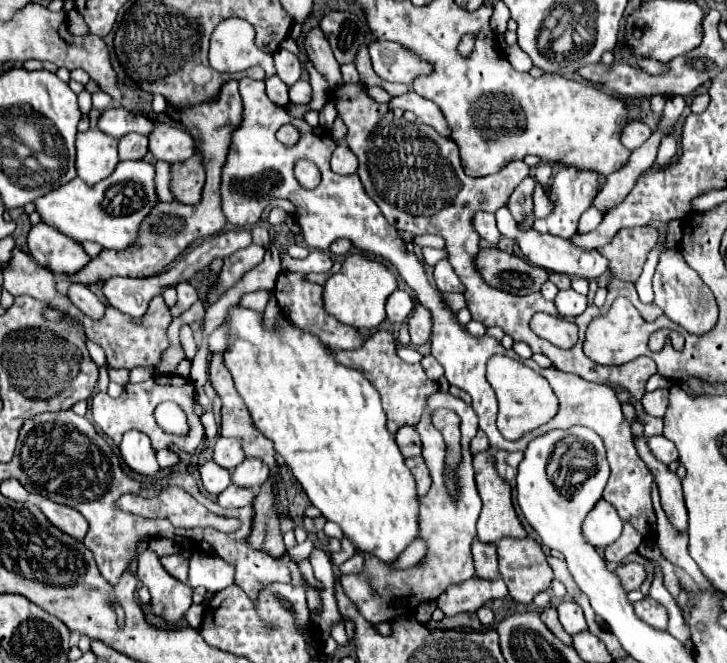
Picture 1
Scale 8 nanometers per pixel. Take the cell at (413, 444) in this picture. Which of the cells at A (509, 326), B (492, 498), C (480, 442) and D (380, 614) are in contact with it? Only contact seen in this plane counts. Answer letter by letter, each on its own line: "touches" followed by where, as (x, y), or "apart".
A: apart
B: apart
C: apart
D: touches (419, 439)

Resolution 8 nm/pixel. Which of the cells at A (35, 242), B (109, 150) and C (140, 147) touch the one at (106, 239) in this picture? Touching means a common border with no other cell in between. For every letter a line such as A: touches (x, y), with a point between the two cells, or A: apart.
A: touches (60, 231)
B: touches (99, 180)
C: touches (131, 160)

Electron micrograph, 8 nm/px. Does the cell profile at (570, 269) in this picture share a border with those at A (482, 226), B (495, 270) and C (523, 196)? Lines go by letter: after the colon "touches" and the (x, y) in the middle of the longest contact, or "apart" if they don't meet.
A: touches (496, 224)
B: touches (535, 265)
C: touches (512, 215)

